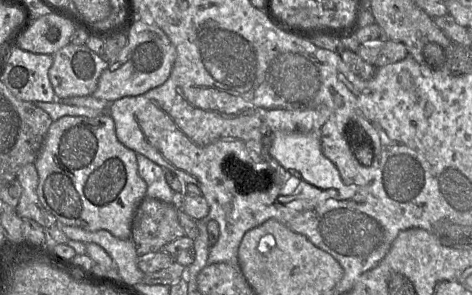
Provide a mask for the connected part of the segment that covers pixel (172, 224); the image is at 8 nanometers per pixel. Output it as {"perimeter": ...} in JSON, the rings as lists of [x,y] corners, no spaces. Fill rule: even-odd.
{"perimeter":[[[149,197],[141,201],[131,225],[131,240],[139,257],[161,251],[163,246],[183,236],[178,209],[172,203]]]}

